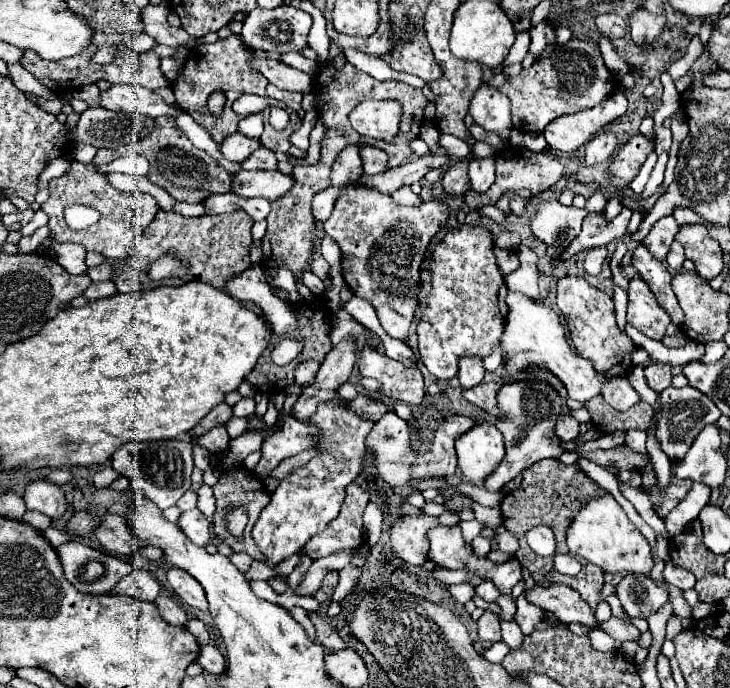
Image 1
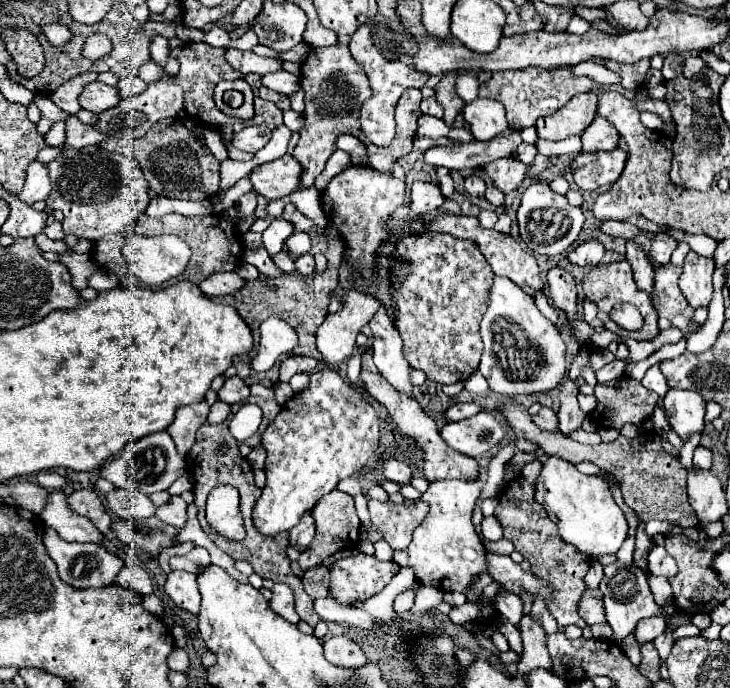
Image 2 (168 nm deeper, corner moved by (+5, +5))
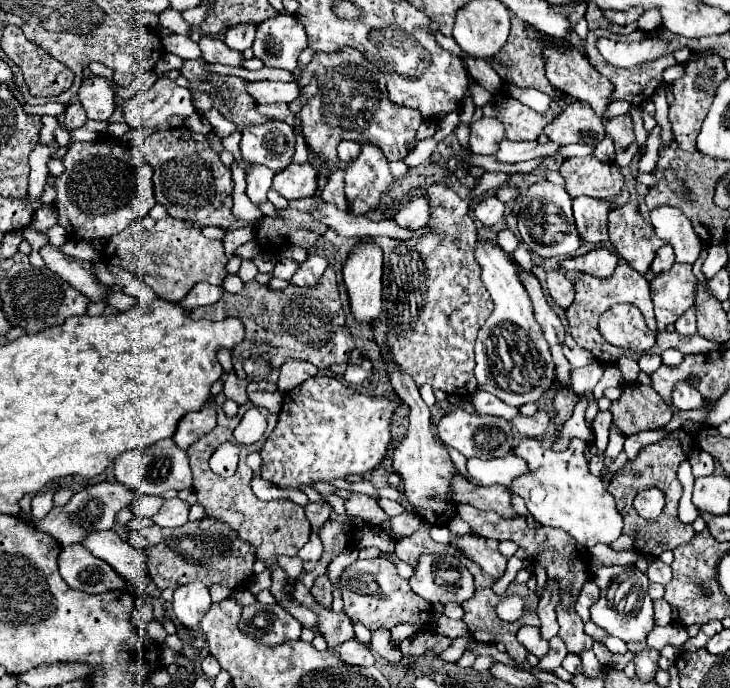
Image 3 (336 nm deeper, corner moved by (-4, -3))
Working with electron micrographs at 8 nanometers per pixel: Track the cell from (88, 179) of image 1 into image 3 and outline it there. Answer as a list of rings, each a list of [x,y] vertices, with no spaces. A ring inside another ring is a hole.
[[[109,138],[93,142],[75,142],[63,156],[65,172],[55,178],[55,202],[59,224],[73,240],[103,240],[127,226],[155,206],[151,176],[153,170],[147,160],[137,160],[125,146]]]

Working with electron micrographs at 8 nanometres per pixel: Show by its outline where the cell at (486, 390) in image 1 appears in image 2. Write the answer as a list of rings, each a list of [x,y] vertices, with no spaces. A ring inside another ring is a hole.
[[[506,404],[504,416],[510,422],[510,426],[518,438],[528,438],[528,440],[536,442],[546,454],[556,454],[560,458],[566,458],[572,464],[588,460],[588,462],[594,462],[604,472],[616,476],[616,480],[620,482],[620,488],[622,488],[624,502],[636,512],[636,516],[642,522],[666,520],[680,528],[698,526],[697,515],[688,506],[688,498],[686,498],[686,470],[682,470],[680,462],[662,448],[662,434],[648,430],[648,432],[640,432],[632,440],[618,436],[618,440],[614,440],[612,444],[588,446],[588,444],[580,444],[572,438],[566,438],[560,432],[540,430],[538,426],[534,426],[534,422],[530,420],[530,414],[520,404]]]

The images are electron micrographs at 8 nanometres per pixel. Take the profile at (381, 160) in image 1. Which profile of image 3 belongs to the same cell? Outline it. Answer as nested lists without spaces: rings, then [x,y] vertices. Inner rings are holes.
[[[341,142],[337,146],[337,152],[339,152],[339,158],[343,164],[349,164],[351,160],[355,160],[359,156],[359,150],[361,150],[359,142]]]

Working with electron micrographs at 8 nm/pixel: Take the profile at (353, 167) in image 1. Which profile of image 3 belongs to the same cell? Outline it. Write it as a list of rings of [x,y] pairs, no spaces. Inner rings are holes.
[[[341,164],[327,180],[327,186],[323,188],[321,196],[323,200],[327,200],[329,204],[335,204],[339,210],[347,210],[347,200],[343,194],[343,178],[345,178],[345,166]]]

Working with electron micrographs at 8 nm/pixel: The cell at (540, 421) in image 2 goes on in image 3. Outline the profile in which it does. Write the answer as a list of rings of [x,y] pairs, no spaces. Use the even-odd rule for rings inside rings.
[[[539,410],[535,416],[523,416],[523,414],[519,414],[513,420],[513,426],[519,430],[519,434],[529,436],[529,438],[543,436],[547,432],[547,424],[549,424],[549,416],[543,410]]]

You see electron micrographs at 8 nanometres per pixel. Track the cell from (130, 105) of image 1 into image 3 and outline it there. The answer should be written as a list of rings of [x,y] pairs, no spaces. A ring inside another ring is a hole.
[[[93,78],[79,88],[79,102],[83,104],[87,118],[109,122],[115,110],[115,94],[105,78]]]

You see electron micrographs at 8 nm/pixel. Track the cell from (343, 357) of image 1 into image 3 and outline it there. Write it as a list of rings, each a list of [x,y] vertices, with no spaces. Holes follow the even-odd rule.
[[[363,240],[359,246],[355,246],[345,262],[343,268],[343,282],[347,286],[347,296],[349,296],[349,308],[353,318],[359,324],[375,324],[381,316],[381,276],[383,276],[383,256],[381,256],[381,248],[377,244],[373,244],[371,240]]]

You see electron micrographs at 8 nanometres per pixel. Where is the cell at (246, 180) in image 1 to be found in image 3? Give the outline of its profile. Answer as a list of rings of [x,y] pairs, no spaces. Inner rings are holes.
[[[289,164],[273,178],[273,190],[287,200],[307,198],[317,192],[317,170],[313,164]]]

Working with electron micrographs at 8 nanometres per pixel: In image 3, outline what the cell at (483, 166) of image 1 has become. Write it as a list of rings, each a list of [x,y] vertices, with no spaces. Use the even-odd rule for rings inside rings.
[[[485,196],[475,208],[475,218],[487,226],[499,224],[505,214],[505,204],[497,196]]]

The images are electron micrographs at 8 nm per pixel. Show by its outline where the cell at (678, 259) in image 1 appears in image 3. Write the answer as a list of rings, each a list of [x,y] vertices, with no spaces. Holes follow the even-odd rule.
[[[665,244],[665,246],[661,246],[661,248],[657,250],[657,254],[655,254],[655,262],[651,264],[651,270],[653,270],[655,274],[661,274],[661,272],[671,270],[673,264],[675,264],[673,248],[671,248],[669,244]]]

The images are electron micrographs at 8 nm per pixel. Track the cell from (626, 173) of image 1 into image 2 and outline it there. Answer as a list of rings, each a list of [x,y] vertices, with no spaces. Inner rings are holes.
[[[616,148],[612,152],[580,152],[570,168],[572,168],[572,176],[574,182],[586,190],[598,190],[600,186],[610,186],[618,180],[618,176],[622,174],[626,164],[626,152]]]

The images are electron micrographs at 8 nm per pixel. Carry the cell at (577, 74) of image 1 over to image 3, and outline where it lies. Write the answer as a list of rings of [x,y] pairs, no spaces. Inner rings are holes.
[[[495,94],[493,100],[483,106],[483,116],[499,118],[505,124],[509,140],[537,140],[543,128],[555,120],[555,112],[537,114],[509,94]]]

